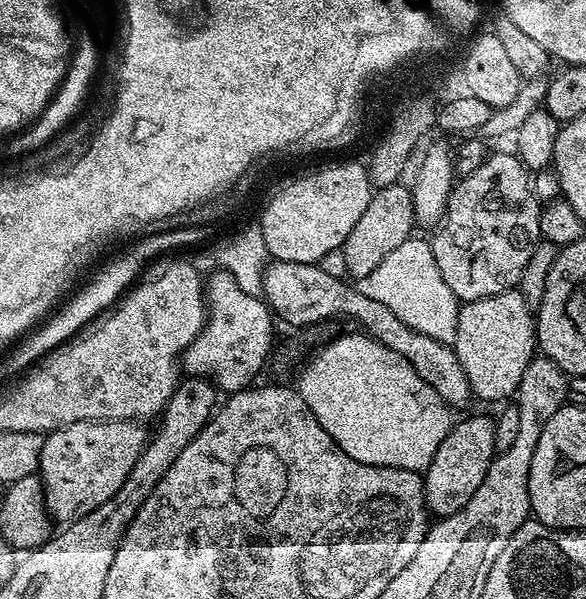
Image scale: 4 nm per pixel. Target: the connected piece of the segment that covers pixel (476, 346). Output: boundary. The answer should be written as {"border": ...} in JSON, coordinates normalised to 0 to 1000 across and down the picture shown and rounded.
{"border":[[[886,482],[790,506],[782,528],[775,583],[814,666],[853,673],[872,666],[887,644],[898,608],[904,608],[918,584],[910,513],[898,508]]]}

